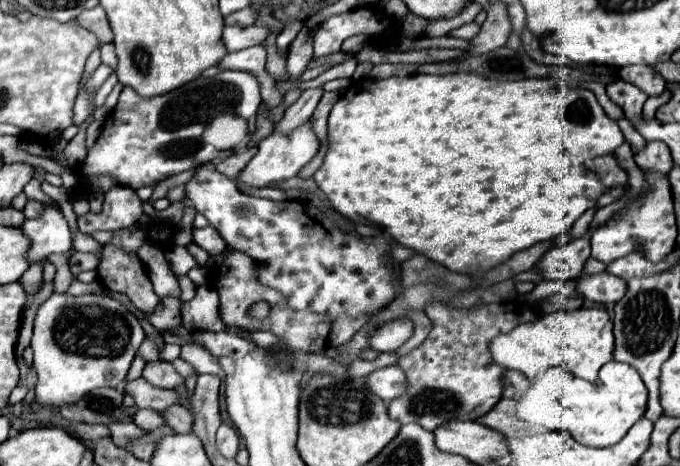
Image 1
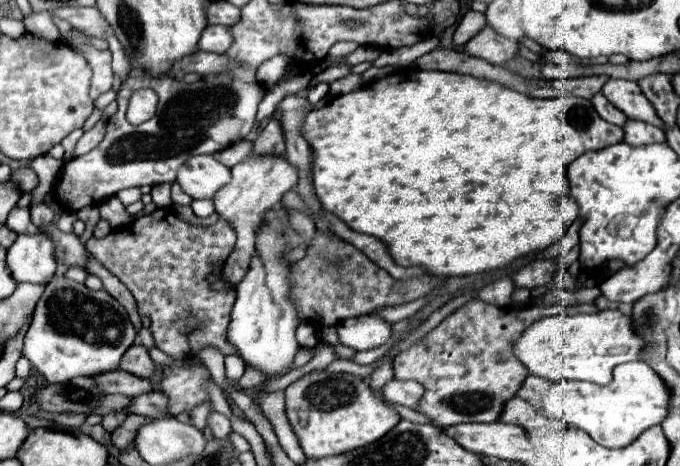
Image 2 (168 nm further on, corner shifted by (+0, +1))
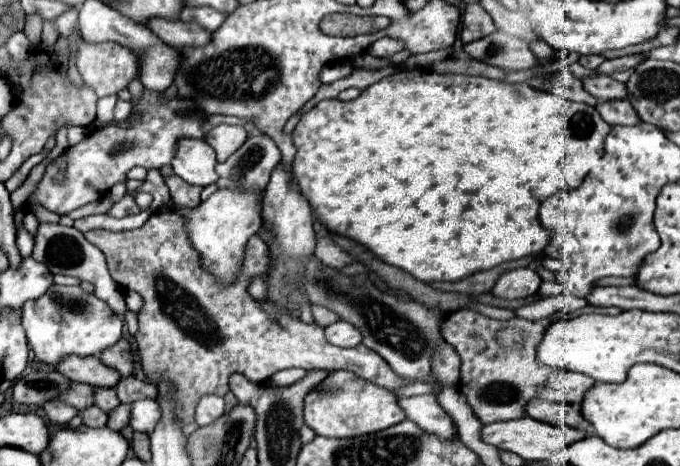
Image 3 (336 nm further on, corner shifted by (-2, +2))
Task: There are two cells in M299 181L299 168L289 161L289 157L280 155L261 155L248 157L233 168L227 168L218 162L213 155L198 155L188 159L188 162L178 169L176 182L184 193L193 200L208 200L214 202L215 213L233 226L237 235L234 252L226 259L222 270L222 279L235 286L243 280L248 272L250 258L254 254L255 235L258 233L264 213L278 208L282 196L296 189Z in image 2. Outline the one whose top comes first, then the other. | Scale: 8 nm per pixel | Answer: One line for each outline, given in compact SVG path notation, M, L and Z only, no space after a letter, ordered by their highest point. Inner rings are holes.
M198 155L188 159L188 162L178 169L176 182L184 193L188 194L193 200L214 201L217 193L223 186L231 182L231 169L223 166L213 155Z
M261 155L248 157L231 168L232 178L227 186L223 186L214 199L215 213L233 226L237 235L234 252L226 259L222 270L222 279L235 286L243 280L248 272L250 258L254 254L255 235L258 233L264 213L267 210L278 208L282 196L292 189L296 189L299 181L299 168L289 161L289 157L280 155Z

